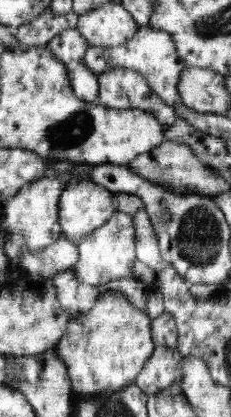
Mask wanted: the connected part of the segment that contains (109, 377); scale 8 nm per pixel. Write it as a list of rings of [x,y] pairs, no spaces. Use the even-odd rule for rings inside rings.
[[[109,290],[101,294],[91,310],[79,314],[75,320],[70,320],[68,330],[56,344],[55,351],[66,366],[72,392],[78,398],[89,398],[133,385],[156,347],[151,335],[151,322],[153,320],[147,315],[146,309],[135,308],[120,290]]]

